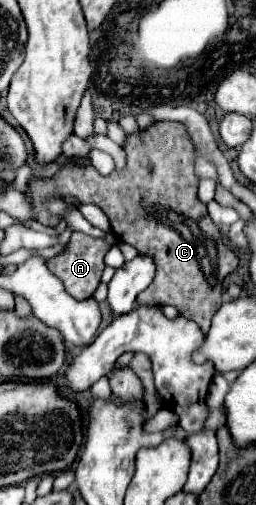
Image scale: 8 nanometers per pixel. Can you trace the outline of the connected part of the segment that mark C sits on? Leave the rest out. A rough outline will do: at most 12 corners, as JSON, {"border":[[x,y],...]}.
{"border":[[179,121],[129,133],[127,163],[69,161],[35,179],[93,203],[151,255],[137,303],[175,305],[203,333],[239,259],[197,199]]}

